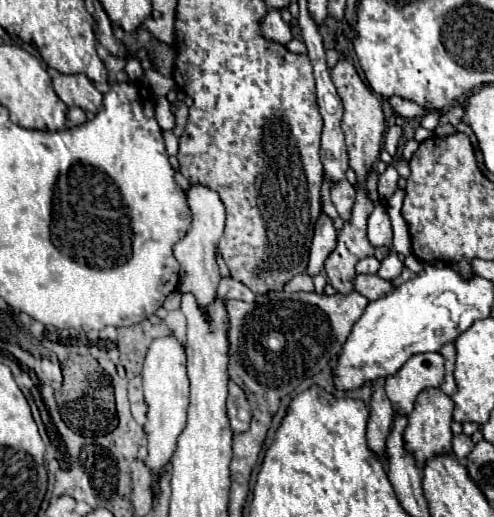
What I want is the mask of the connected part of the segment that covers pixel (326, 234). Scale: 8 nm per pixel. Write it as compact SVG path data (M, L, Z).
M320 216L314 228L314 238L310 246L310 258L308 258L308 276L316 276L324 272L324 260L328 254L336 248L336 230L332 226L332 220L328 216Z

